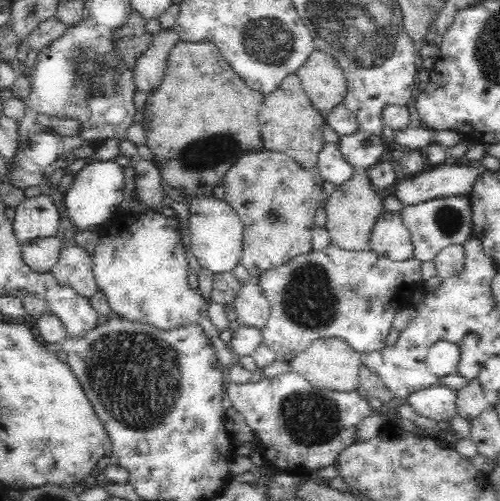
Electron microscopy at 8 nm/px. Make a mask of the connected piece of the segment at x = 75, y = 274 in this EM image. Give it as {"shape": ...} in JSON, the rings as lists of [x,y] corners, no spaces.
{"shape":[[[74,237],[60,241],[61,252],[59,260],[53,264],[53,276],[61,283],[71,283],[77,293],[90,297],[97,289],[97,283],[92,273],[92,257],[75,241]]]}

